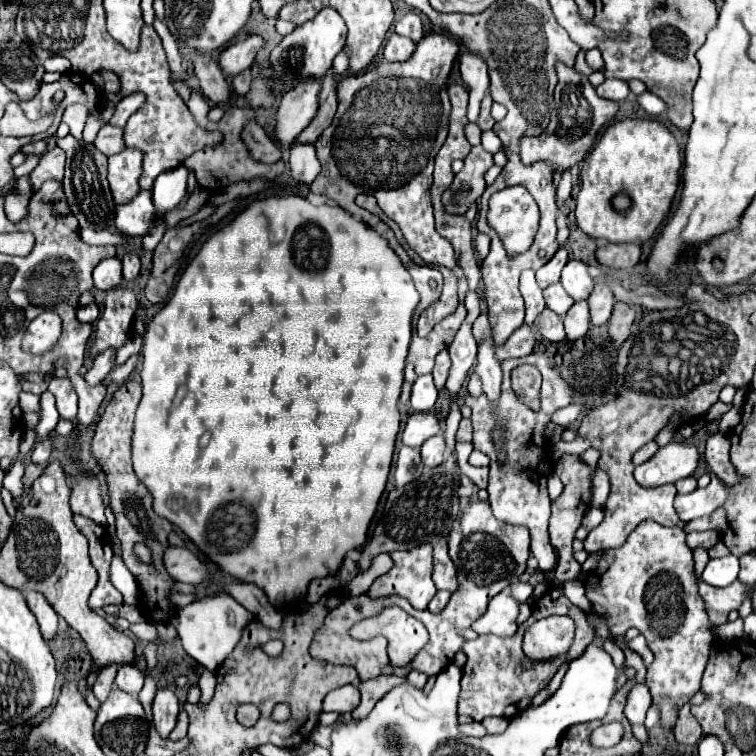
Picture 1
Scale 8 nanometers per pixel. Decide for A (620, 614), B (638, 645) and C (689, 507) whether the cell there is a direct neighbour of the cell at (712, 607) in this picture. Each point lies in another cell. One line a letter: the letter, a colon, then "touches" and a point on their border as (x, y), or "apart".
A: touches (704, 605)
B: apart
C: apart

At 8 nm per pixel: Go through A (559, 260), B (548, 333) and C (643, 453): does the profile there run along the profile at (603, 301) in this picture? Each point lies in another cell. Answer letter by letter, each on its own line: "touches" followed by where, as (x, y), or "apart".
A: apart
B: apart
C: apart

